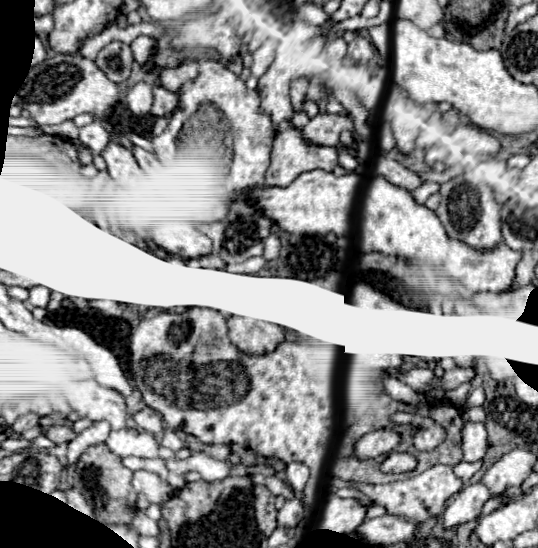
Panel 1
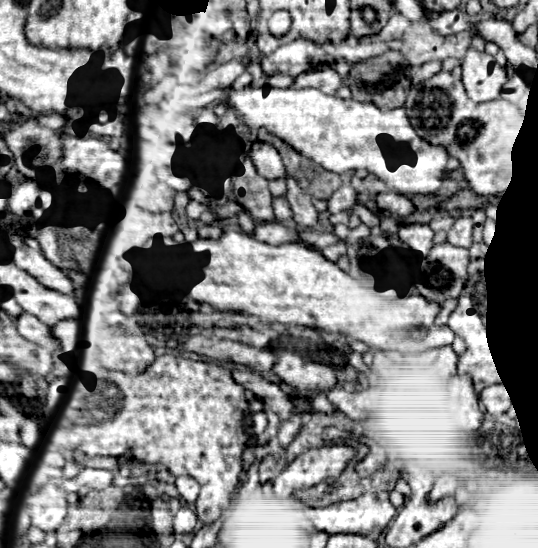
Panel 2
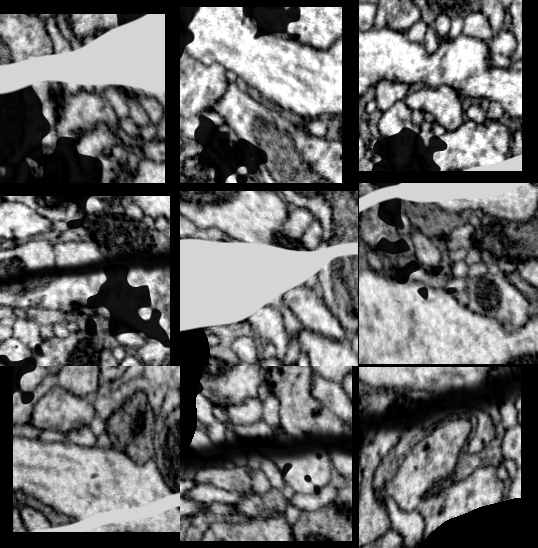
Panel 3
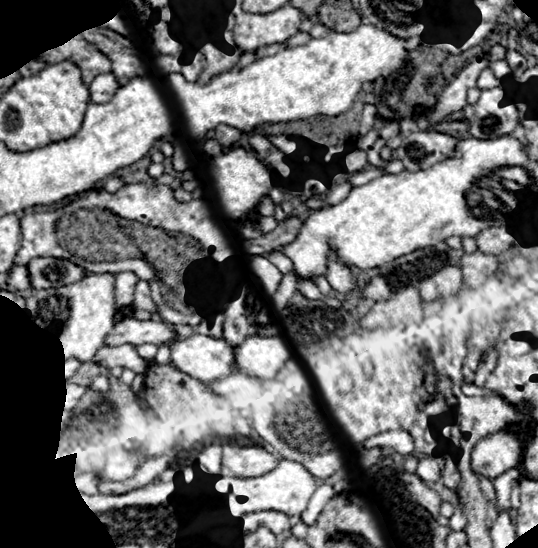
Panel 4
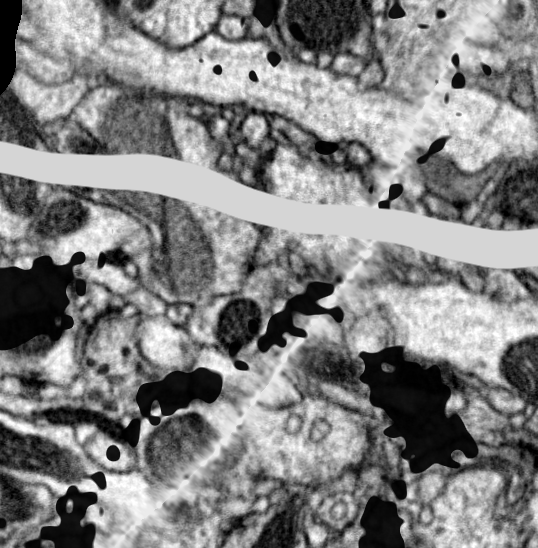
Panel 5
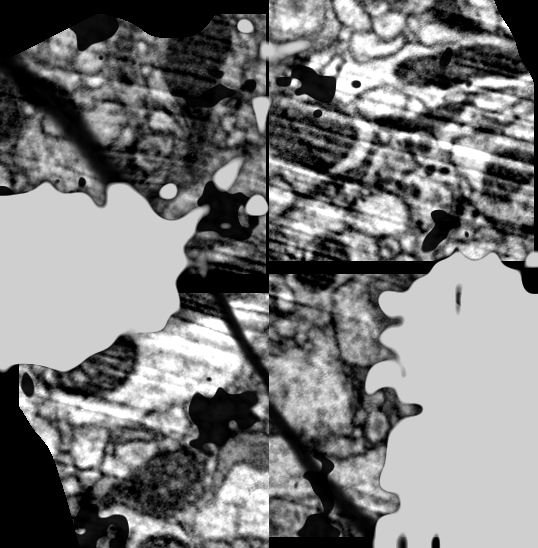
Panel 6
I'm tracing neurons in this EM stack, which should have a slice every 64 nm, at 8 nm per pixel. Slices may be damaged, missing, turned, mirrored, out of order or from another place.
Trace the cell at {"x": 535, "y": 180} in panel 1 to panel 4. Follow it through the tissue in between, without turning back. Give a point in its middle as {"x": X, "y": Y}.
{"x": 488, "y": 79}

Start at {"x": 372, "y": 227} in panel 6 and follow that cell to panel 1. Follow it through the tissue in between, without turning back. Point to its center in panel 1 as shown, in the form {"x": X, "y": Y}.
{"x": 124, "y": 170}

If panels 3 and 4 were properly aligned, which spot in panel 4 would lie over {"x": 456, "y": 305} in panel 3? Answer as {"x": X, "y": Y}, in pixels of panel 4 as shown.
{"x": 397, "y": 183}

